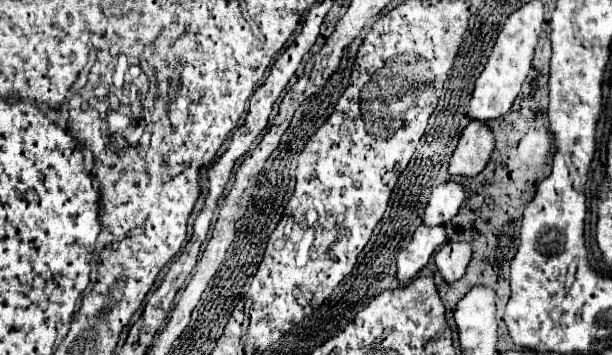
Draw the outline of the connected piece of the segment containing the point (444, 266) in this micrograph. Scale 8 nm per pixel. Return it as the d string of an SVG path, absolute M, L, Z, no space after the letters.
M446 243L434 257L436 267L446 283L458 281L468 267L472 249L468 243Z

